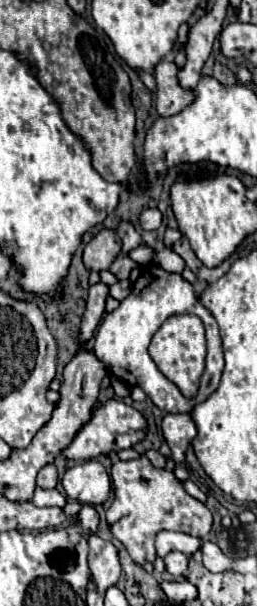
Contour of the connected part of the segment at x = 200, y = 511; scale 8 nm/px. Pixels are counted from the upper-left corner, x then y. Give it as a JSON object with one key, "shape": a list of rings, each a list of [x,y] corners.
{"shape":[[[141,455],[133,461],[115,461],[111,469],[111,479],[115,499],[107,509],[107,523],[111,533],[127,547],[135,563],[153,563],[153,543],[159,531],[181,531],[199,539],[205,539],[209,535],[213,527],[211,511],[185,491],[183,483],[175,477],[173,471],[155,469],[151,461]]]}

